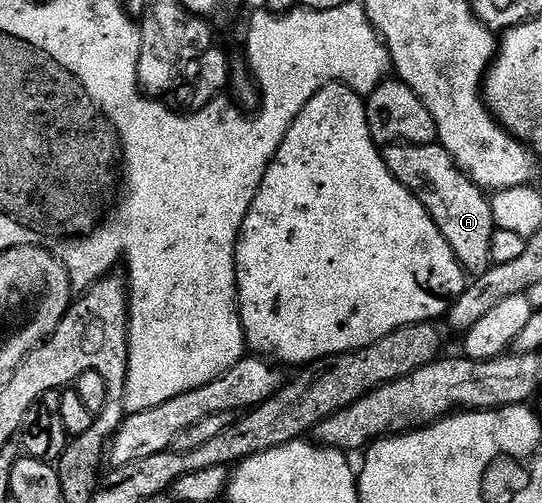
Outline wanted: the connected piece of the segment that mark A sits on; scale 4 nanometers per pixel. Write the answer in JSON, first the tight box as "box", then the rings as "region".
{"box":[382,143,496,278],"region":[[[437,143],[388,145],[382,149],[382,158],[390,174],[426,208],[436,227],[440,227],[440,235],[452,247],[464,272],[476,278],[490,270],[492,235],[496,228],[490,197],[459,171],[445,147]]]}

